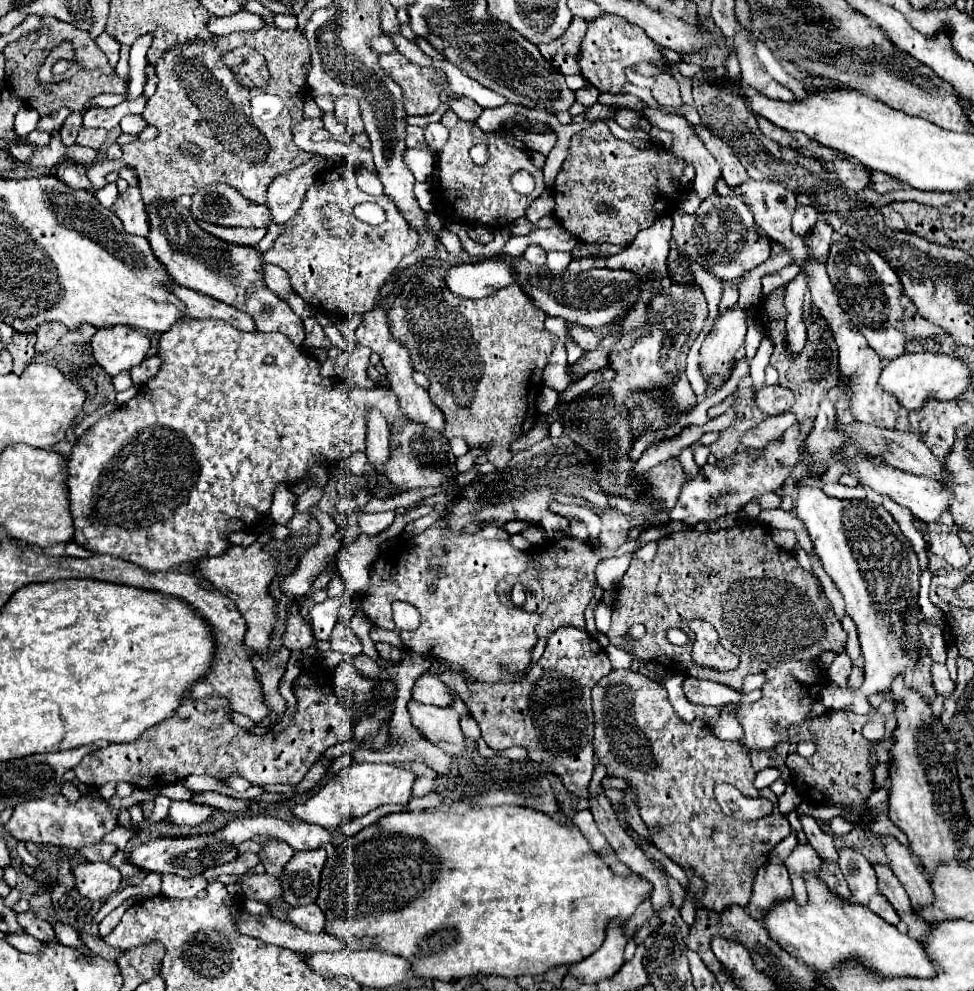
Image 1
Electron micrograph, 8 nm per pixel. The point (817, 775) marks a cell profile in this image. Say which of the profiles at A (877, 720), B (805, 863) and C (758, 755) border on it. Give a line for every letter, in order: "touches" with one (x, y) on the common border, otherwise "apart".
A: touches (864, 735)
B: apart
C: touches (788, 755)

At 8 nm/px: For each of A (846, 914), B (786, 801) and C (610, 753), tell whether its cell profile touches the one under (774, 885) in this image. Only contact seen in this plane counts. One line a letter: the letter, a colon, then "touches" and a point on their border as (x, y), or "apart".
A: touches (774, 904)
B: apart
C: touches (754, 879)

